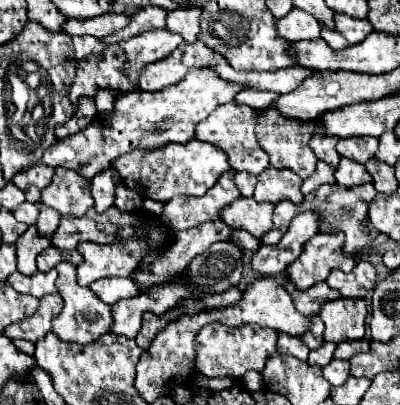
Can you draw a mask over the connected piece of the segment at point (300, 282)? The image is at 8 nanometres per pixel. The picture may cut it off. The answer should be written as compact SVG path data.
M336 233L336 235L314 235L314 237L304 245L304 251L300 253L300 257L286 269L288 281L292 281L296 289L306 291L306 289L310 289L312 285L324 281L332 269L350 271L350 269L356 265L356 259L344 257L344 255L342 255L342 245L344 245L344 237L342 237L340 233Z

